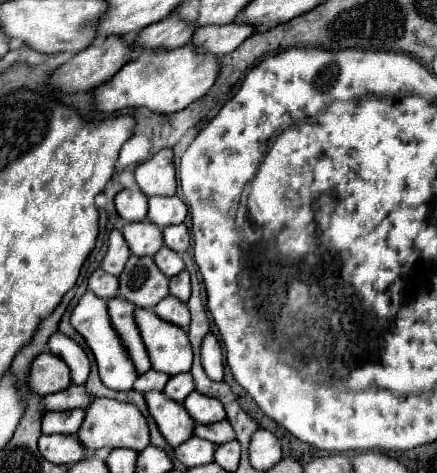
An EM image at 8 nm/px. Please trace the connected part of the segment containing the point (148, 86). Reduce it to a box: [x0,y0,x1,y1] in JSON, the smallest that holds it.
[95,46,219,114]

